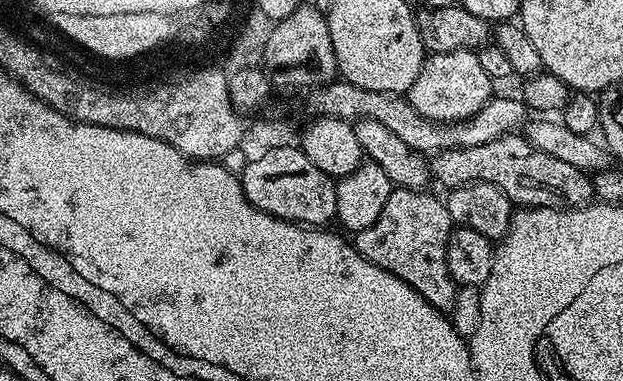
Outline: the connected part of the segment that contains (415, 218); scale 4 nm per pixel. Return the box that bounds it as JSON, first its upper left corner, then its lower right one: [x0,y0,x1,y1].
[353,188,457,310]

